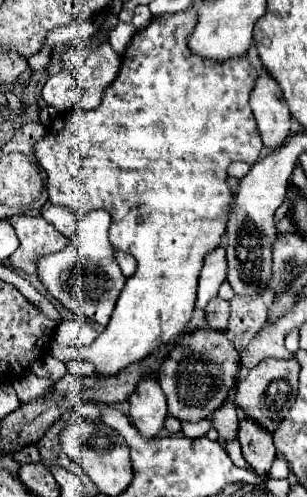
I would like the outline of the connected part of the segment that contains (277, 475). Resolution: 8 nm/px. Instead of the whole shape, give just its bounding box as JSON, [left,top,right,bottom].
[268,455,290,479]

